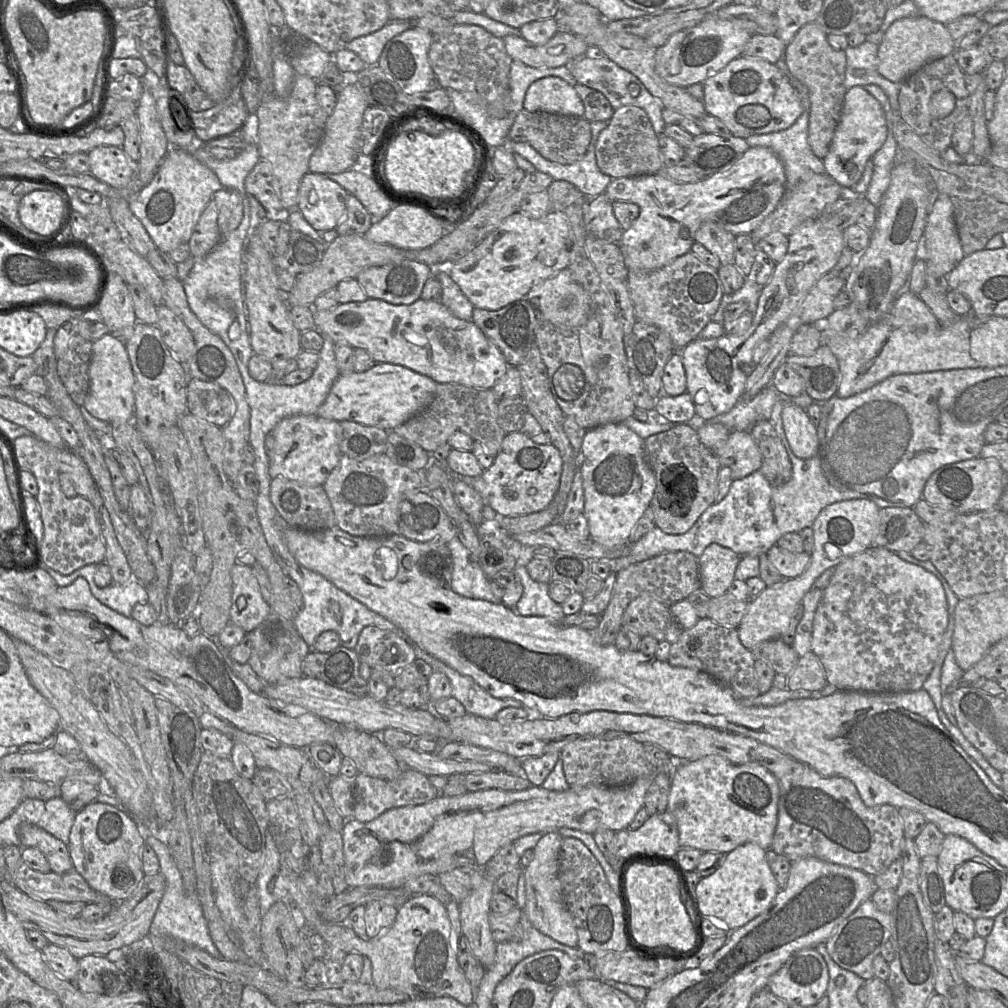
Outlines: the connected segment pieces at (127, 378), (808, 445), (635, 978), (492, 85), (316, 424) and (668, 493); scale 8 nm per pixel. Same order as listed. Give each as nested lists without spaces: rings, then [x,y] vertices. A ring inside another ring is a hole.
[[[111,333],[92,342],[89,390],[82,407],[102,421],[133,423],[135,415],[135,378],[124,342]]]
[[[790,399],[782,409],[783,429],[794,455],[808,459],[819,454],[818,429],[806,411]]]
[[[626,950],[586,954],[583,959],[602,982],[618,982],[651,989],[674,975],[675,964],[661,960],[652,961]]]
[[[455,24],[449,32],[433,35],[428,56],[441,87],[463,92],[471,103],[485,109],[490,116],[503,118],[510,113],[509,73],[513,59],[506,52],[502,38],[495,37],[478,25]]]
[[[296,415],[282,419],[274,428],[275,447],[269,463],[271,478],[283,476],[305,485],[324,485],[331,471],[338,465],[341,423],[312,415]]]
[[[677,423],[669,430],[653,434],[643,443],[645,459],[656,478],[650,503],[655,525],[667,534],[684,534],[715,503],[720,459],[699,440],[697,429],[686,423]]]

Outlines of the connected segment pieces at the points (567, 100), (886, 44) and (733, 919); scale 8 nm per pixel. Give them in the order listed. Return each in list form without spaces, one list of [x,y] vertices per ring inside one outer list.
[[[557,76],[534,81],[525,94],[523,107],[530,112],[549,112],[583,117],[584,104],[573,86]]]
[[[922,15],[898,19],[886,29],[878,45],[877,70],[885,79],[894,83],[901,83],[925,64],[954,54],[956,50],[956,42],[949,34],[946,25]]]
[[[745,843],[726,854],[723,864],[711,875],[702,878],[694,888],[699,909],[704,917],[717,918],[730,930],[740,928],[765,912],[775,899],[780,888],[766,859],[766,850],[755,843]]]

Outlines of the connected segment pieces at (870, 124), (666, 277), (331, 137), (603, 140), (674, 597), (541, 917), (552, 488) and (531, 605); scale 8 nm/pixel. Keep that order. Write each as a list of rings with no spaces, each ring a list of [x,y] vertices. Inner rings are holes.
[[[863,87],[849,88],[828,154],[822,159],[826,173],[842,188],[852,188],[860,179],[868,160],[884,144],[887,124],[880,103]]]
[[[692,252],[658,270],[629,270],[628,287],[637,320],[663,330],[671,339],[674,353],[681,353],[713,321],[725,294],[717,270],[701,262]]]
[[[347,81],[337,90],[337,101],[333,113],[328,116],[321,142],[309,160],[309,172],[336,174],[352,169],[362,148],[363,114],[368,107],[365,94],[353,81]]]
[[[624,105],[614,111],[597,136],[595,155],[599,169],[612,178],[658,174],[664,167],[658,137],[648,115],[634,105]]]
[[[686,551],[667,552],[632,564],[615,573],[615,582],[611,599],[600,615],[599,624],[593,631],[595,641],[602,646],[614,644],[617,634],[623,626],[623,614],[629,603],[641,593],[647,592],[670,608],[676,602],[687,599],[693,592],[700,590],[698,558]]]
[[[558,832],[544,833],[533,848],[533,859],[523,870],[526,902],[522,911],[539,932],[560,944],[577,948],[576,929],[566,909],[559,880],[559,852],[562,838]]]
[[[522,431],[507,433],[493,464],[480,476],[465,476],[452,472],[453,480],[460,480],[474,488],[499,517],[517,517],[546,509],[554,500],[560,486],[563,460],[552,444],[534,442]]]
[[[516,565],[514,571],[523,586],[522,597],[514,611],[521,616],[541,616],[561,621],[565,614],[562,606],[549,596],[549,584],[534,581],[524,565]]]

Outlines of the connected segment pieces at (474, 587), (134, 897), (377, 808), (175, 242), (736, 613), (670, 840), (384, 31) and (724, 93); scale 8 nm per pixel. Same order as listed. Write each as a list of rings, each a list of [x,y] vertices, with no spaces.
[[[455,537],[447,543],[451,555],[451,589],[466,598],[481,599],[498,604],[501,599],[497,598],[489,586],[490,579],[483,573],[478,563],[473,561],[473,553]]]
[[[159,872],[153,875],[145,875],[135,892],[121,902],[115,902],[115,906],[101,920],[88,922],[80,917],[68,917],[56,912],[48,903],[34,899],[20,891],[11,882],[1,882],[3,891],[8,899],[8,905],[12,913],[26,930],[35,930],[45,936],[50,944],[55,944],[68,950],[76,959],[87,955],[107,955],[119,948],[128,948],[134,942],[139,941],[149,934],[149,928],[155,916],[157,908],[166,889],[164,876]]]
[[[404,767],[394,780],[375,778],[359,772],[354,777],[353,819],[370,822],[390,809],[425,804],[439,795],[440,792],[432,785],[427,775],[408,767]]]
[[[172,148],[154,178],[141,189],[129,191],[129,207],[140,220],[155,246],[171,252],[187,243],[206,205],[221,188],[216,174],[184,149]]]
[[[728,593],[712,597],[707,618],[716,624],[737,628],[747,611],[747,606],[748,601],[739,601]]]
[[[667,811],[650,815],[636,830],[616,831],[615,844],[618,857],[627,857],[634,852],[657,852],[675,856],[681,848],[676,819]]]
[[[391,20],[383,28],[350,41],[345,49],[356,53],[367,66],[377,64],[385,45],[395,36],[412,28],[410,20]]]
[[[742,55],[706,79],[703,88],[706,113],[719,118],[732,135],[744,139],[788,129],[804,111],[787,77],[774,64],[762,59]]]

